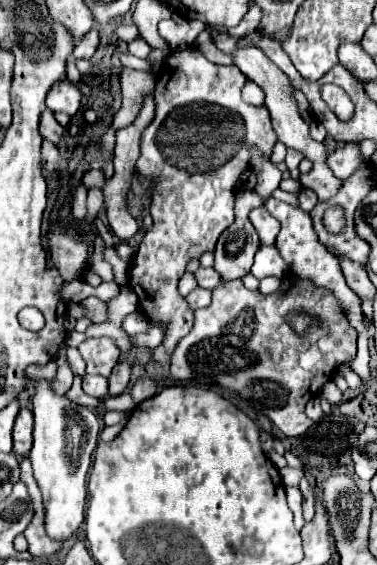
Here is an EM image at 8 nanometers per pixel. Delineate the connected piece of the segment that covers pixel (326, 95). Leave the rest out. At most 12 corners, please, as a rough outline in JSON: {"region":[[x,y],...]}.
{"region":[[336,85],[322,87],[322,99],[348,121],[354,105],[350,97]]}

